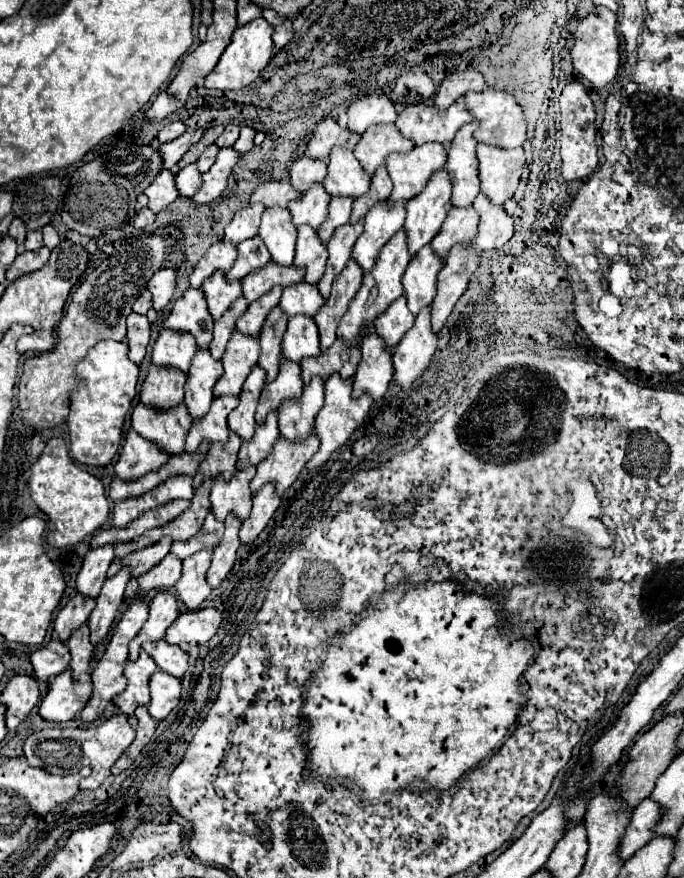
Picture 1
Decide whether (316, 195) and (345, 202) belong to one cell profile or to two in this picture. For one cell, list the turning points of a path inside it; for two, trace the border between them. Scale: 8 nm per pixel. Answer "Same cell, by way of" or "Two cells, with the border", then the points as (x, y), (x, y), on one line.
Two cells, with the border (317, 230), (320, 228), (320, 225), (323, 225), (325, 218), (328, 217), (328, 205), (331, 201), (331, 197)

